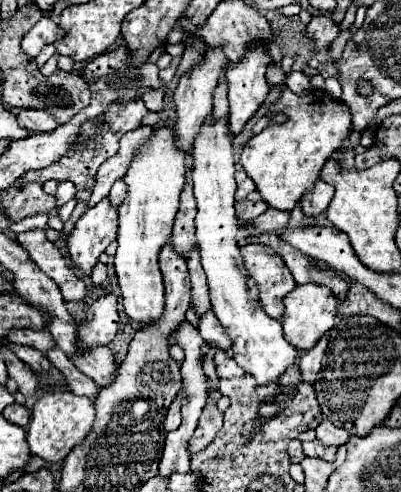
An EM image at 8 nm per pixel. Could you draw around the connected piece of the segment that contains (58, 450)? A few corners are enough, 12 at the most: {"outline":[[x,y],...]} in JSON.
{"outline":[[72,391],[38,399],[30,453],[60,463],[94,421],[94,403]]}

